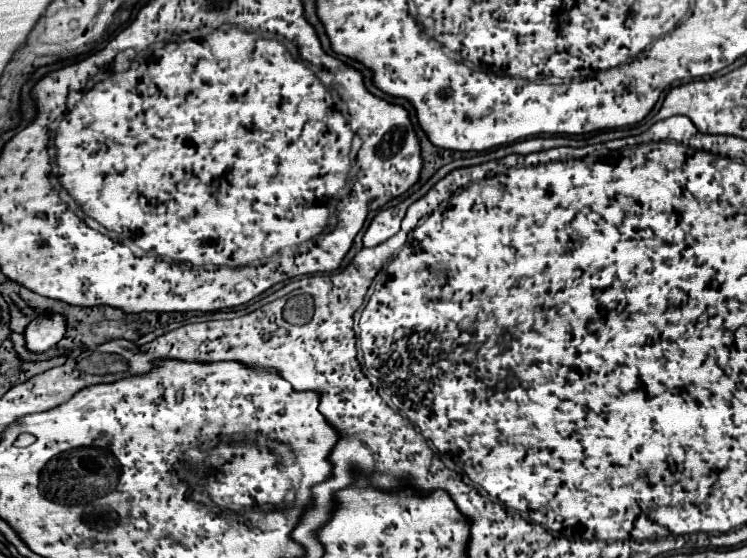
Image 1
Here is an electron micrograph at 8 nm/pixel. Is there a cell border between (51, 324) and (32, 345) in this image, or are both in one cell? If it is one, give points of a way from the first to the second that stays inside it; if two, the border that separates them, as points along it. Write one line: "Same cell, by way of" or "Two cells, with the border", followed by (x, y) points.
Same cell, by way of (43, 334)

